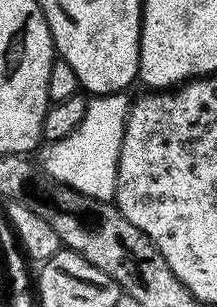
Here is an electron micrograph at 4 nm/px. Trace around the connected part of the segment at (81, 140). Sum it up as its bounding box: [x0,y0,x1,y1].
[41,92,131,199]

